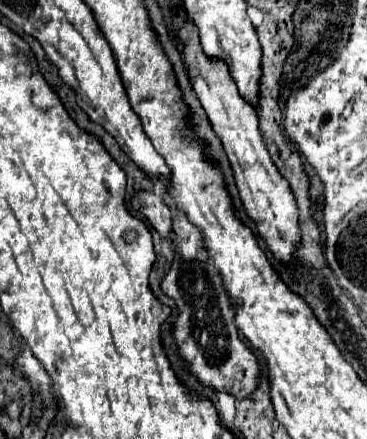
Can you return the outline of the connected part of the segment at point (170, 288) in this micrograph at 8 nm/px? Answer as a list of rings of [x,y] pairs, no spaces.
[[[174,211],[174,235],[180,243],[180,255],[172,261],[172,269],[162,281],[162,291],[170,295],[180,309],[174,329],[180,355],[190,361],[192,373],[204,385],[210,385],[216,391],[226,391],[234,397],[248,397],[256,389],[258,359],[240,341],[238,329],[232,323],[234,301],[224,293],[220,273],[216,273],[206,259],[202,233],[186,221],[182,211]]]

